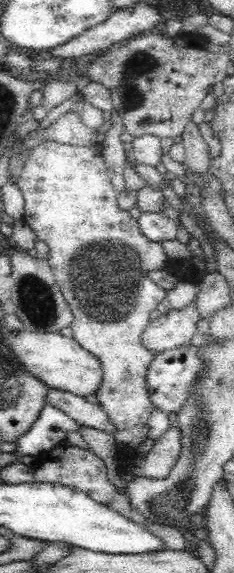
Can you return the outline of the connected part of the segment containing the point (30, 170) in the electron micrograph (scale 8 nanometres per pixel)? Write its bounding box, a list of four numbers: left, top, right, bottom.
[18,141,171,430]

